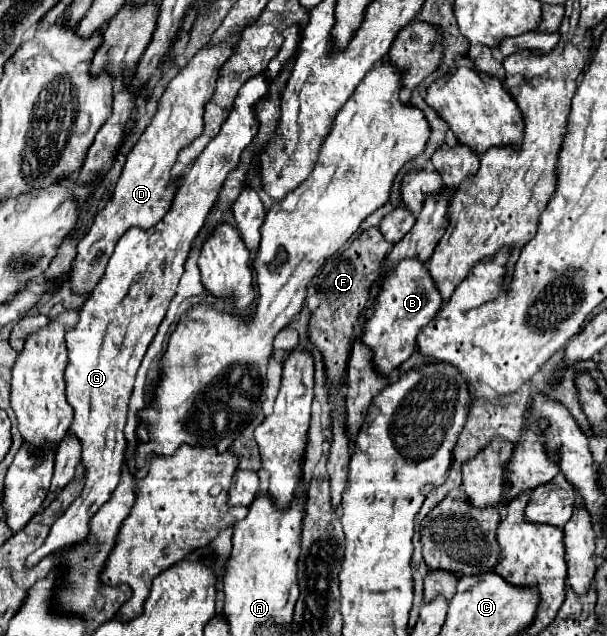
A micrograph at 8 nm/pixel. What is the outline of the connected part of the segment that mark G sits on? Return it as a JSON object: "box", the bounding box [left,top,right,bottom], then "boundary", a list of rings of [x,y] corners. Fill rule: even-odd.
{"box":[26,25,300,567],"boundary":[[[300,25],[284,29],[282,35],[282,49],[268,63],[266,71],[248,79],[242,85],[234,101],[234,109],[222,123],[218,135],[206,145],[206,149],[198,155],[190,171],[182,177],[172,207],[168,209],[164,219],[150,229],[132,227],[120,237],[108,261],[104,277],[80,309],[78,325],[66,333],[70,357],[66,369],[66,397],[74,409],[74,421],[68,433],[74,435],[82,445],[84,489],[70,503],[66,513],[52,525],[44,545],[26,559],[26,567],[34,567],[44,557],[66,551],[84,541],[90,535],[90,519],[106,501],[110,501],[114,489],[120,483],[126,451],[124,425],[136,371],[142,363],[142,357],[150,341],[158,331],[158,323],[162,323],[168,305],[176,295],[178,281],[184,273],[184,261],[188,257],[194,237],[204,227],[204,221],[212,211],[228,173],[238,167],[242,151],[254,141],[258,133],[260,123],[256,117],[256,105],[268,95],[270,83],[296,55],[296,45],[300,41]],[[158,227],[160,237],[154,243],[148,243],[148,239],[158,231]]]}

